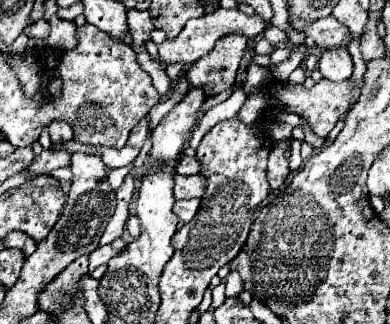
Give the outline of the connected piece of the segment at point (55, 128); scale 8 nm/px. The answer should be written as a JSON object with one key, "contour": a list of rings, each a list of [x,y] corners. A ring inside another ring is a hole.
{"contour":[[[55,120],[55,122],[49,124],[49,134],[51,134],[51,140],[57,144],[57,142],[63,142],[63,140],[71,140],[73,128],[69,124],[65,124],[63,120]]]}

